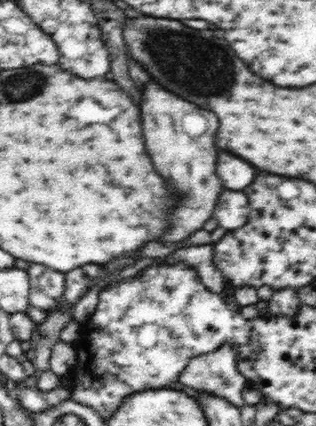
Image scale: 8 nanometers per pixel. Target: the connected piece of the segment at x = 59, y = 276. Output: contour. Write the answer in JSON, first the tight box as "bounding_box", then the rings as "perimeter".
{"bounding_box":[27,264,65,312],"perimeter":[[[31,264],[27,270],[30,280],[29,300],[41,312],[51,312],[63,296],[65,275],[43,264]]]}

